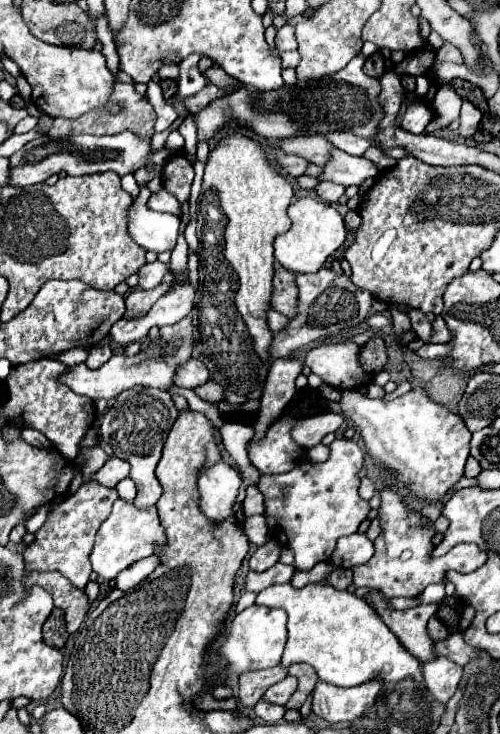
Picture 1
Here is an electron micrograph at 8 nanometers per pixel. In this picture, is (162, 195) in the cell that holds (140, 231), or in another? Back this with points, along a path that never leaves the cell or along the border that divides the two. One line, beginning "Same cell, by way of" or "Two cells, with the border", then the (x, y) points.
Two cells, with the border (152, 194), (151, 197), (149, 197), (149, 200), (147, 201), (147, 207), (149, 209), (152, 209), (153, 211), (165, 212), (180, 216)

